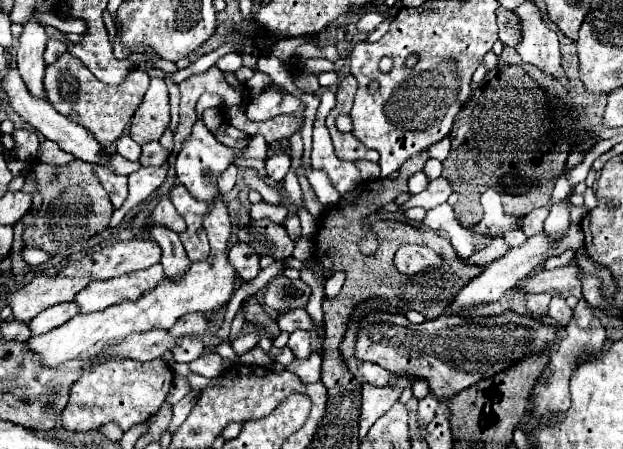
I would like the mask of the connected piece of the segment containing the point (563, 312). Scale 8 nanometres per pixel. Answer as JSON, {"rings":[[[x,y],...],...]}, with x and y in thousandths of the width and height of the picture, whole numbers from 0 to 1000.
{"rings":[[[886,666],[883,670],[883,688],[880,688],[880,702],[899,724],[899,728],[909,728],[912,724],[912,715],[918,715],[918,688],[909,679],[909,670],[905,666]]]}

